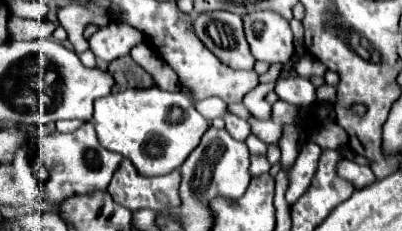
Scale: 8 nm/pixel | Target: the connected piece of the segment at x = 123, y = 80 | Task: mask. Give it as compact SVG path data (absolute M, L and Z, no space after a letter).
M130 55L122 57L122 59L116 59L108 65L108 73L114 77L114 87L112 87L112 93L118 93L122 87L152 87L154 81L152 77L140 69Z

